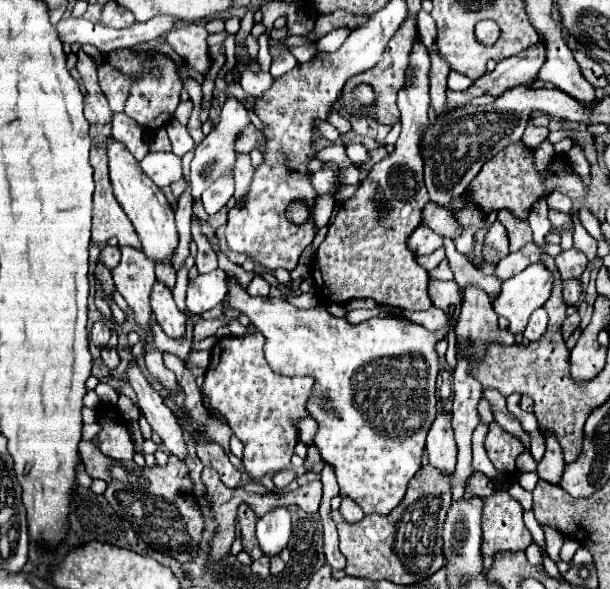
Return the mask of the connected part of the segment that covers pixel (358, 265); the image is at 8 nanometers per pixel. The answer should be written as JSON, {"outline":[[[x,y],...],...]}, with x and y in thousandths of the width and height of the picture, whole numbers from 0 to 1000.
{"outline":[[[680,61],[670,98],[674,109],[667,115],[667,139],[651,160],[661,221],[648,241],[648,258],[618,275],[605,299],[592,309],[585,329],[559,346],[516,431],[516,499],[533,513],[566,516],[582,506],[611,506],[621,516],[657,526],[707,523],[700,499],[703,465],[680,445],[677,428],[667,421],[667,404],[687,384],[690,357],[703,343],[700,319],[693,312],[693,272],[684,251],[690,217],[703,211],[703,92],[690,61]]]}

